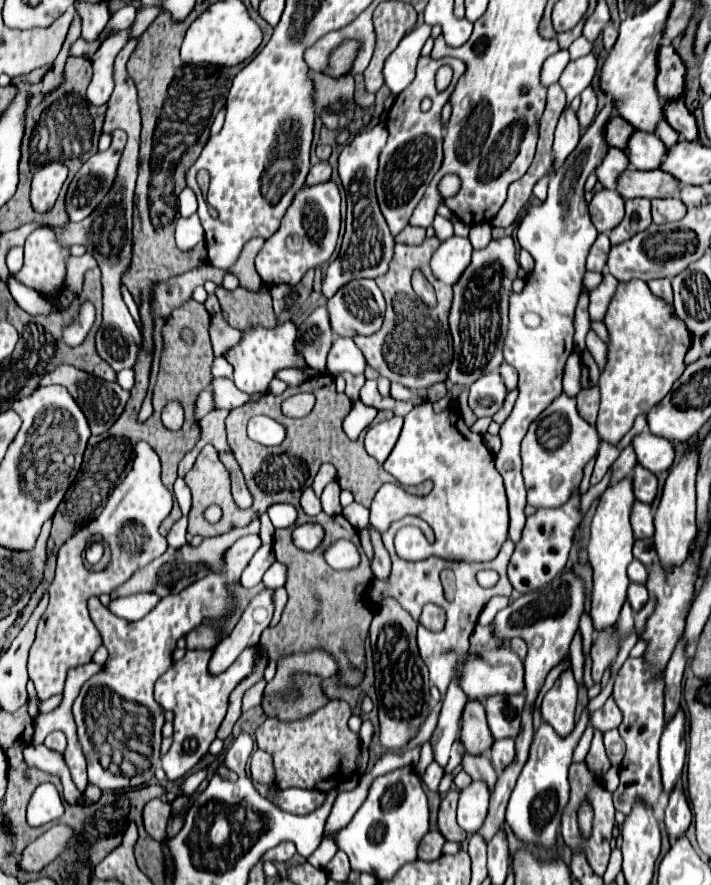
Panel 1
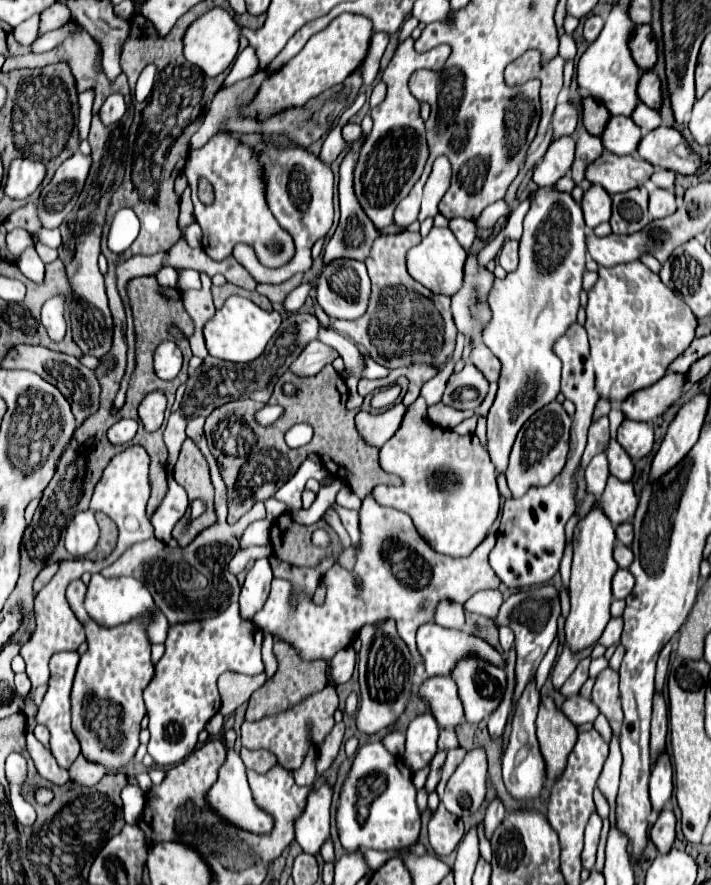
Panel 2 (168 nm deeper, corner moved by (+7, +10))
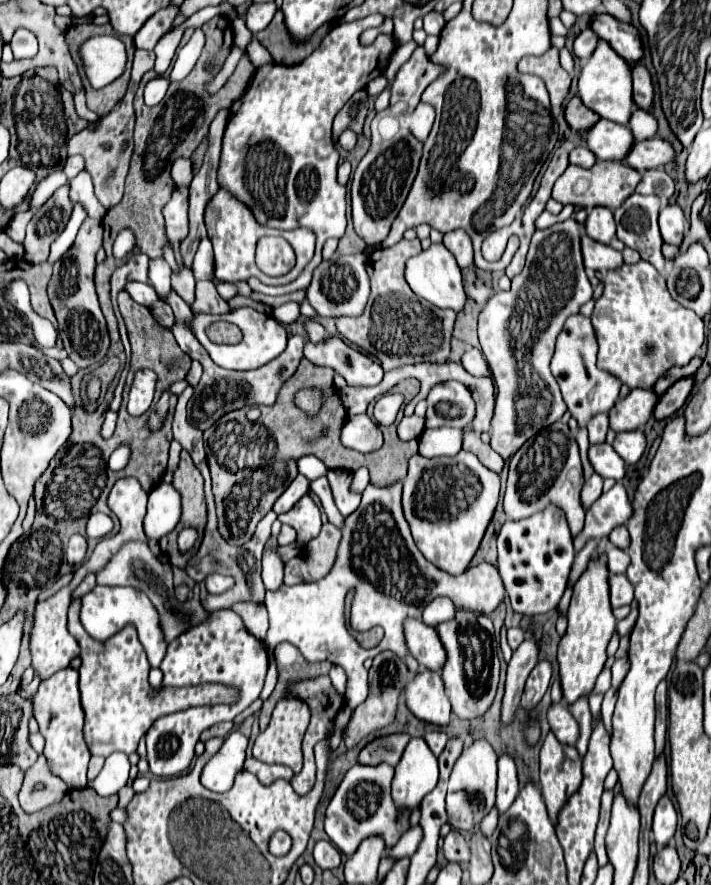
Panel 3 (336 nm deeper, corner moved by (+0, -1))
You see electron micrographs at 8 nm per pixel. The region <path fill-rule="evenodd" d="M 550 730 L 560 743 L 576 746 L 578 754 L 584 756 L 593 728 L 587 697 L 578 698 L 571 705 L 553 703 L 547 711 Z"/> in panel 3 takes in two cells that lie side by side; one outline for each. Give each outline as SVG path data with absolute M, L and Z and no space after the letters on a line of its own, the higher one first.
M578 698L576 702L569 706L569 710L580 727L580 735L577 738L577 744L575 746L578 754L583 757L586 753L591 733L593 732L588 698Z
M553 703L547 711L547 721L550 730L560 743L575 746L580 735L580 727L575 717L570 713L569 704Z

